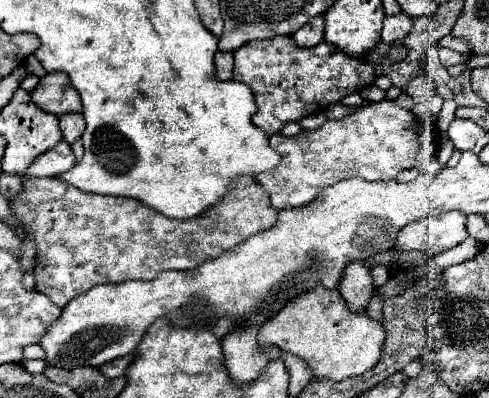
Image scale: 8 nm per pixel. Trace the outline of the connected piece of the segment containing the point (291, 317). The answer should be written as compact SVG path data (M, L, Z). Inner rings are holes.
M314 288L286 304L258 332L260 346L278 346L306 362L314 380L344 380L374 368L384 346L384 326L366 312L350 312L338 290Z

